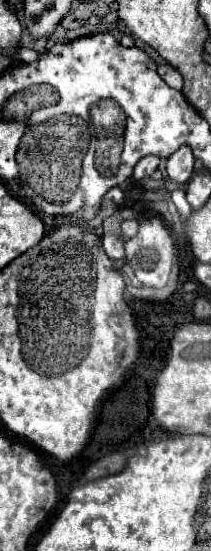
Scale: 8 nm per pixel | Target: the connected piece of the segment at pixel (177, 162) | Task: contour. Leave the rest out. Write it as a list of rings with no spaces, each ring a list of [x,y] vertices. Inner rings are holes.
[[[181,147],[167,159],[167,175],[175,183],[187,183],[193,177],[193,153],[189,147]]]

